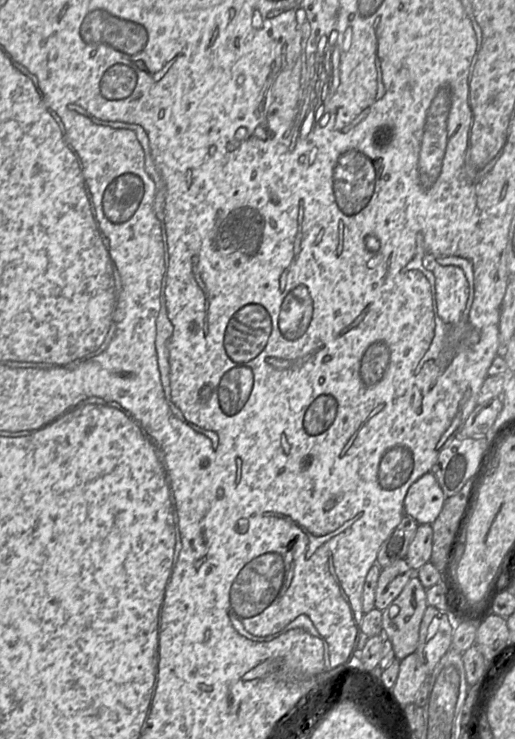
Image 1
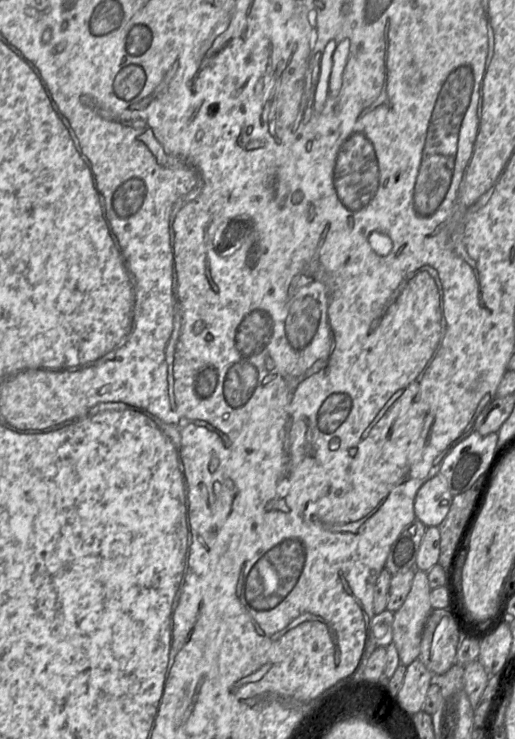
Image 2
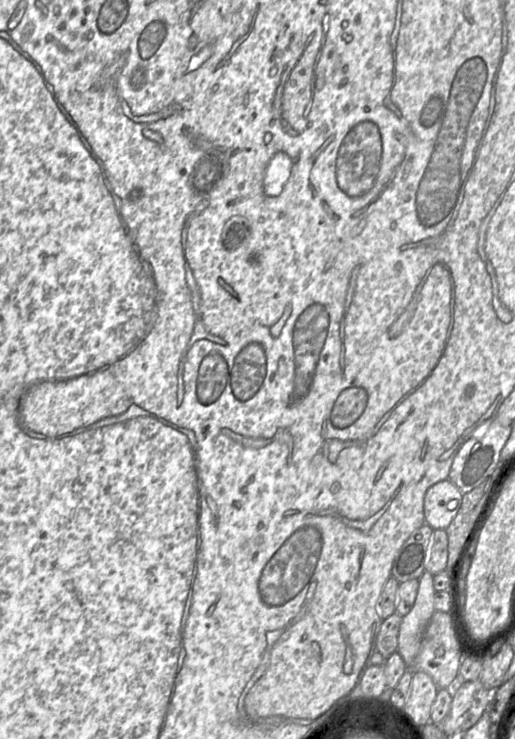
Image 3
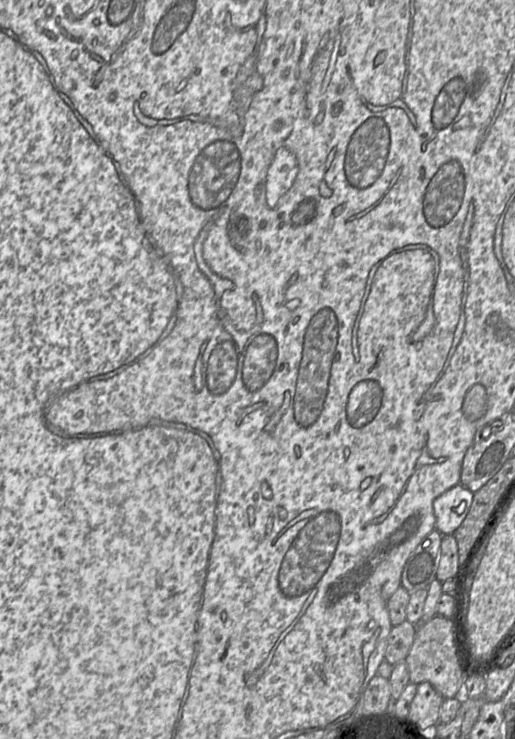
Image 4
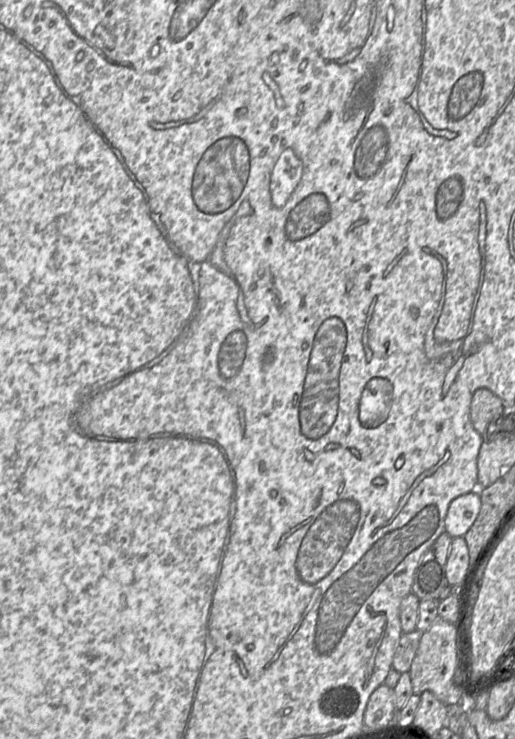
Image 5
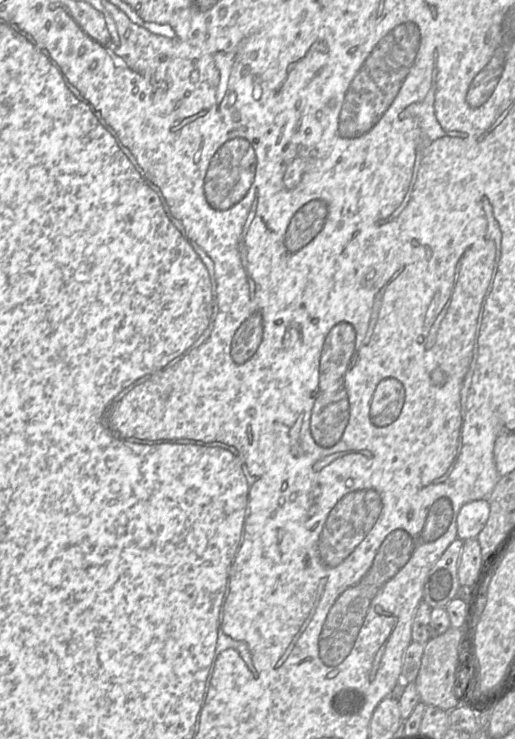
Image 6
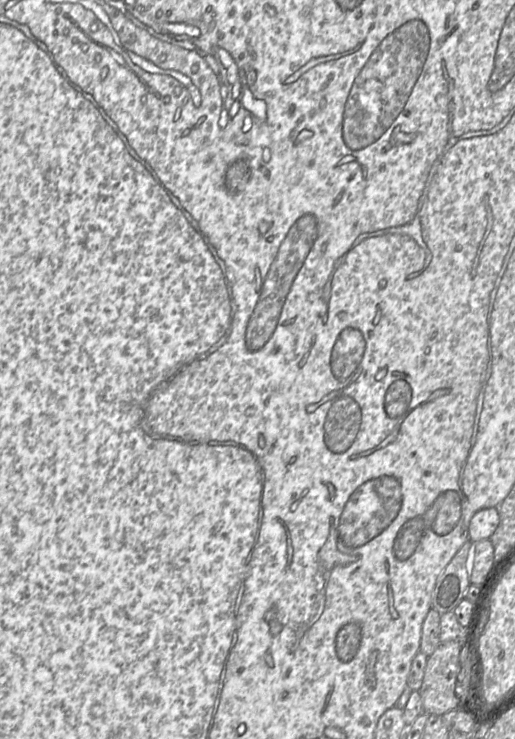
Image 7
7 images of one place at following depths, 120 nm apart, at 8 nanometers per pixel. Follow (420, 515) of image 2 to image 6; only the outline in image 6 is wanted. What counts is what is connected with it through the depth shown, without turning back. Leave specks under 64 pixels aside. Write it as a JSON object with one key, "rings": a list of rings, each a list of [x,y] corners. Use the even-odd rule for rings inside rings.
{"rings":[[[475,500],[464,504],[457,515],[457,538],[463,541],[476,538],[487,522],[489,511],[487,500]]]}

